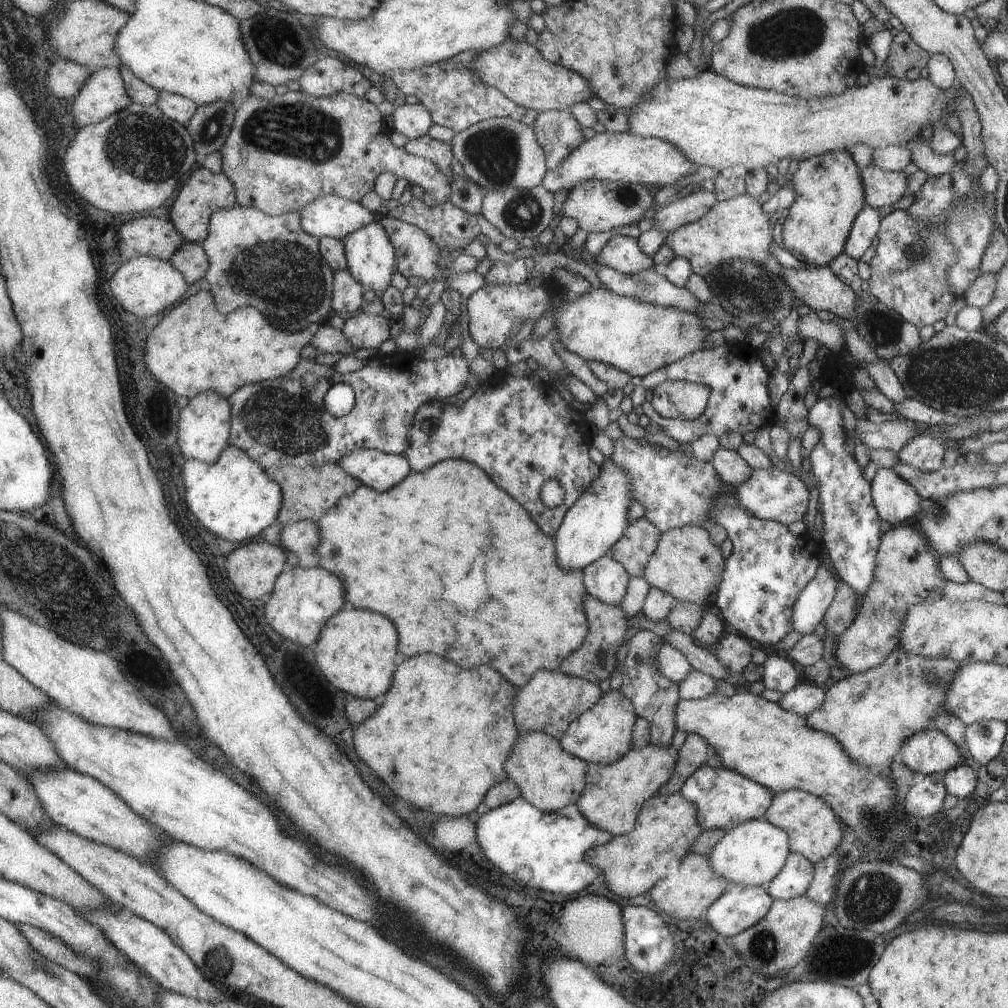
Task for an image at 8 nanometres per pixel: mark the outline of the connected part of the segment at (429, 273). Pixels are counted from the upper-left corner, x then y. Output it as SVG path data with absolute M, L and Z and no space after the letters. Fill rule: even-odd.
M383 216L383 228L396 246L399 271L406 277L420 276L432 284L438 274L440 246L422 228Z

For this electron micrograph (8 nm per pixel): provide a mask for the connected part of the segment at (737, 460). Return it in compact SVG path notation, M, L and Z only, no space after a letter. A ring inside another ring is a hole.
M721 446L713 454L710 463L725 485L740 485L753 472L747 461L736 450L730 451Z

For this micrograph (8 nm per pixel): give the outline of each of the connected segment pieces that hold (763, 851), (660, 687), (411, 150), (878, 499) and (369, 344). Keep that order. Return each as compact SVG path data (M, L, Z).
M763 816L739 823L730 828L709 852L710 865L715 873L731 884L765 886L776 878L787 862L790 849L788 833L766 821Z
M638 630L626 642L627 654L621 664L622 678L618 688L625 697L632 701L637 716L643 717L650 725L650 743L669 745L676 730L676 708L679 698L677 682L662 676L657 666L657 652L661 638L648 630Z
M423 135L418 139L408 139L404 145L409 154L431 159L451 180L455 156L451 150L451 143L443 142Z
M879 467L872 484L873 504L881 520L888 526L899 525L903 520L921 512L921 497L917 491L891 469Z
M387 310L377 314L357 312L345 322L342 331L354 346L354 350L359 348L378 349L383 342L393 338L396 332L389 322Z

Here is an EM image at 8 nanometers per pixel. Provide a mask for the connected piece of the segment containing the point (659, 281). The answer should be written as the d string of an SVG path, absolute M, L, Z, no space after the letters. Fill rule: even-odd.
M597 265L597 278L613 294L636 298L654 305L672 306L685 309L695 315L699 302L684 286L671 284L661 271L654 268L625 274L606 266ZM698 301L698 302L697 302Z

